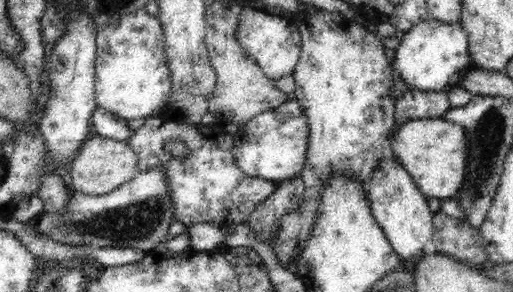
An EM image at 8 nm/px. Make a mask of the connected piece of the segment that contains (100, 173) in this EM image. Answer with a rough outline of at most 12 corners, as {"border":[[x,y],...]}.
{"border":[[87,139],[72,192],[105,195],[138,173],[126,140]]}

